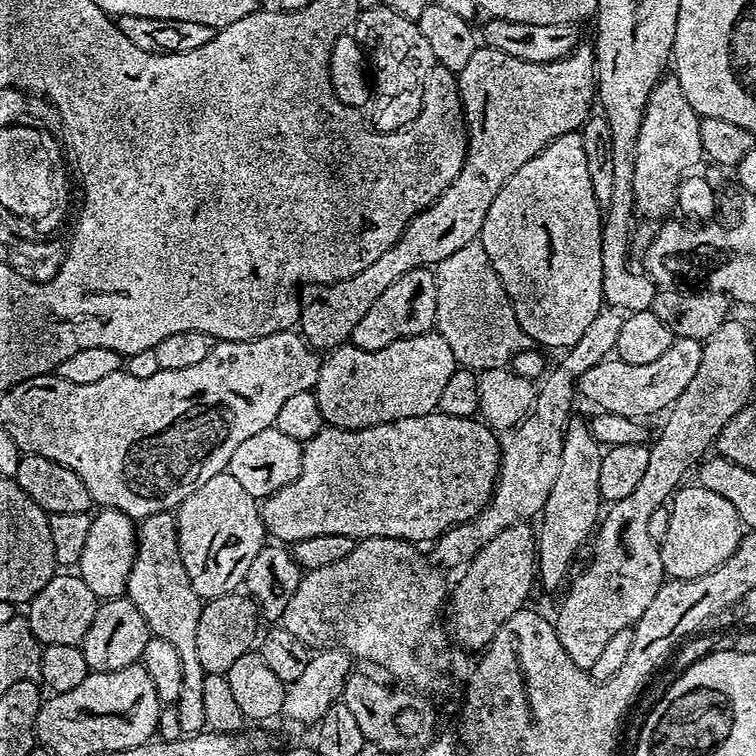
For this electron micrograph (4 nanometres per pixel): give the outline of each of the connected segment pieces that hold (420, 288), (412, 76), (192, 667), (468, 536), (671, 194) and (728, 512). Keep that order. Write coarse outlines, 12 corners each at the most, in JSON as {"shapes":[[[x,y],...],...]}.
{"shapes":[[[432,268],[410,270],[382,290],[350,343],[382,350],[433,331]],[[383,6],[356,17],[376,71],[371,127],[407,128],[434,63],[419,23]],[[176,517],[138,524],[126,598],[182,658],[181,733],[206,725],[194,594]],[[601,307],[544,372],[503,445],[496,489],[436,537],[459,569],[494,534],[543,513],[584,371],[615,353],[628,314]],[[675,74],[646,102],[634,158],[641,217],[673,215],[705,159],[702,117]],[[699,486],[671,497],[664,575],[696,580],[738,550],[734,506]]]}

